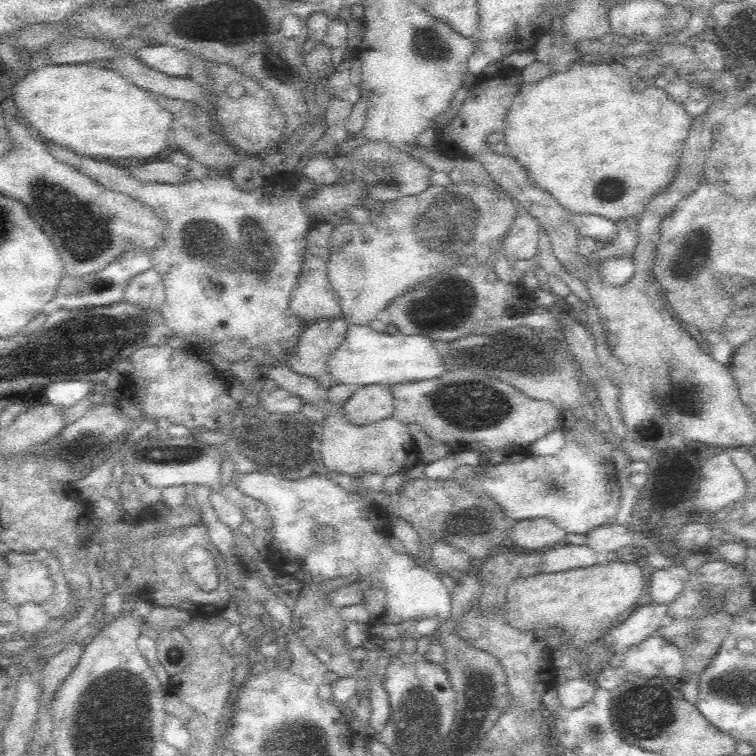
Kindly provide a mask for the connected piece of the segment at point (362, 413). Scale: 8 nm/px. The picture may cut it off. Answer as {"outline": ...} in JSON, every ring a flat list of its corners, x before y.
{"outline":[[376,384,376,386,356,388,342,410,346,420,358,426,380,422,382,418,394,414,394,398,390,386]]}

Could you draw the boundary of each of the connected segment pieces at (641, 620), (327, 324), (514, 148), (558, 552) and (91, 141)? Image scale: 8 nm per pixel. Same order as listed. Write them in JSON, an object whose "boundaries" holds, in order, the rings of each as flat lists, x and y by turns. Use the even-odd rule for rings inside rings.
{"boundaries":[[[644,604,638,606,622,624,618,624,614,630,610,630,608,638,612,644,612,652,624,652,638,642,642,642,648,636,658,634,662,626,666,626,672,620,668,614,668,606,664,604]],[[314,320,306,328,302,328,302,334,298,342,288,350,286,362,296,374,304,374,314,378,322,388,330,388,334,382,334,376,326,370,326,364,330,360,330,354,334,354,336,346,344,342,348,322,344,320]],[[612,62,612,64,576,64,576,66,568,68,566,72,550,74,550,76,546,76,546,78,534,82,534,84,526,84,526,86,522,84,520,90,516,92,518,96,512,98,510,112,508,112,508,118,506,118,506,126,502,128,506,132,502,144,506,144,508,146,508,154,514,156,520,166,526,168,530,184,538,186,540,190,544,190,548,194,552,194,574,216,604,216,604,218,610,218,614,222,626,220,626,218,634,218,634,216,642,214,642,210,648,206,648,202,652,202,656,194,666,190,668,184,676,176,676,166,680,164,682,144,684,144,684,140,688,136,688,130,690,130,694,118,688,116,688,110,686,110,684,104,678,104,678,102,668,98,668,94,664,92,662,84,648,82,646,88,642,88,642,92,636,92,632,88,632,82,636,82,636,80,632,76,628,76,628,70,620,62]],[[558,544,550,548,544,556,542,572,564,572,572,568,584,568,596,564,596,554,588,546,572,546,572,544]],[[42,64,12,84,10,98,18,116,22,114,40,130,42,142,68,146,80,156,98,160,150,158,168,144,172,114,156,102,154,94,136,88,106,66]]]}

